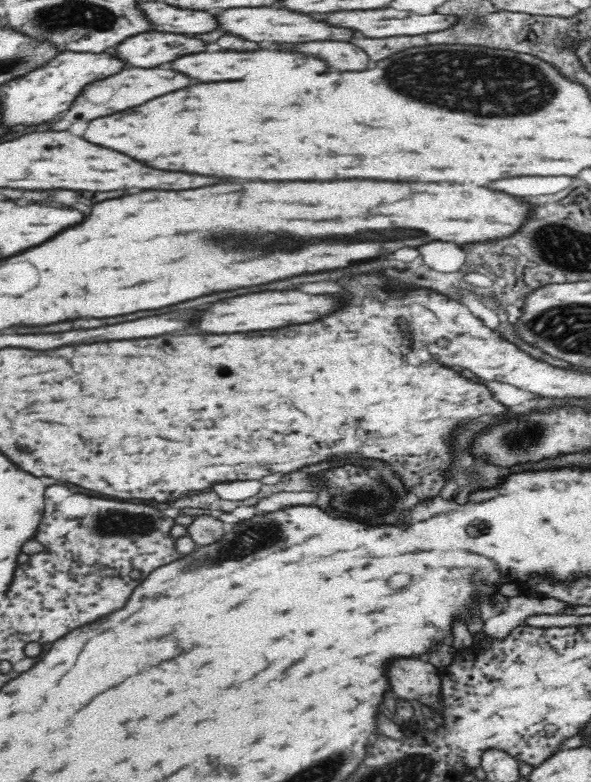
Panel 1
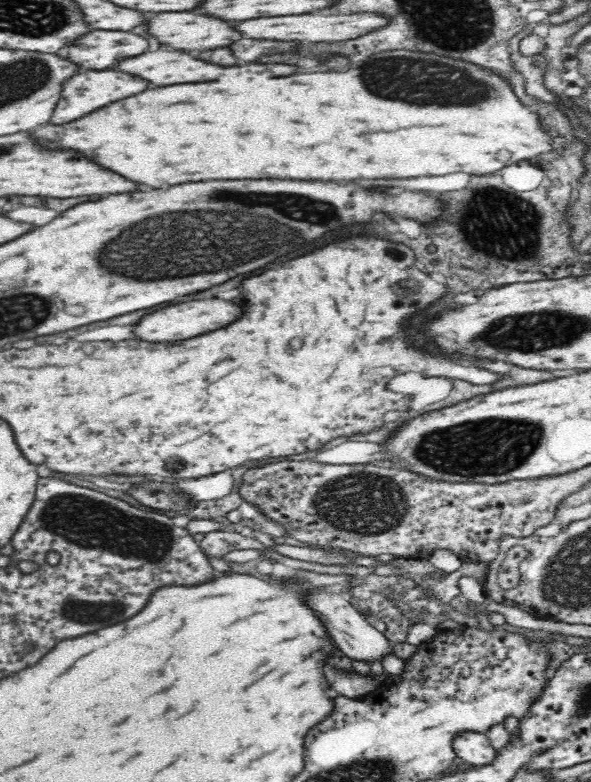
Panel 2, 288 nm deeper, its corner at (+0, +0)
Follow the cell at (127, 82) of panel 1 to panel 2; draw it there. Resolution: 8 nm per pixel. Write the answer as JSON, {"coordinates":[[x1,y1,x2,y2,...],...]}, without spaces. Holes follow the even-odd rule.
{"coordinates":[[86,70,82,74,74,74,70,76,66,82,62,82,62,94,60,94,60,100,54,108,54,114,52,114,52,124,66,124,66,122,72,122,84,114,90,114,94,112,96,108,102,108,110,102,116,102,116,100,122,100,122,98,128,98,128,96,134,96,138,92,142,92,148,84,144,80,138,80,134,76,128,76,128,74,122,74,122,72,116,72,116,70,100,70,100,72,92,72,92,70]]}

